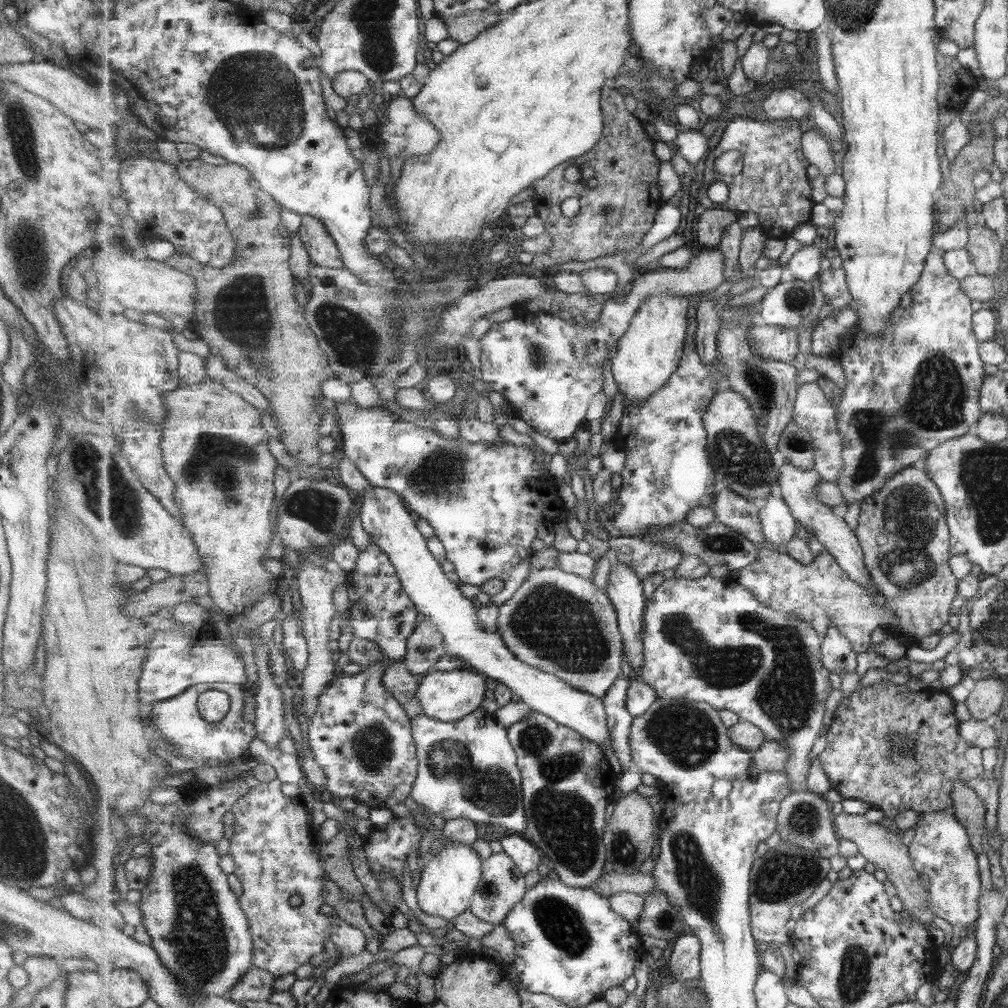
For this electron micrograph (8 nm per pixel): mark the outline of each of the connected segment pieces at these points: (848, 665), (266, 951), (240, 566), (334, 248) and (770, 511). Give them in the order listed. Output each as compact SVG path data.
M831 628L823 638L822 660L824 665L839 676L857 672L859 654L854 651L851 642L840 630Z
M281 780L260 783L251 789L233 809L235 833L230 839L231 851L221 859L227 874L235 874L242 883L241 906L248 914L256 946L253 965L272 972L276 977L294 973L301 964L307 964L325 950L325 940L330 940L333 915L319 913L323 904L322 890L327 875L323 863L313 852L314 829L309 810L299 796L287 797L281 792Z
M209 375L201 383L190 384L189 386L180 386L177 390L170 392L166 396L166 405L168 406L168 418L164 422L164 442L162 447L164 448L164 461L168 473L175 481L176 487L174 492L175 502L179 505L183 523L190 530L192 537L194 538L197 548L200 550L200 556L210 561L206 576L209 580L210 596L214 601L214 604L227 615L230 619L234 619L240 616L247 605L253 601L261 601L268 594L276 592L278 580L274 577L269 570L265 570L263 566L263 560L266 560L270 546L274 541L274 532L271 525L271 510L273 510L273 504L275 504L275 472L277 472L277 458L271 454L269 450L269 442L271 442L271 436L269 432L263 427L263 418L261 418L261 412L256 406L253 406L248 400L245 400L240 394L233 392L232 389L227 388L221 382L215 382Z
M303 215L298 235L306 245L309 258L315 265L327 268L345 268L344 258L325 224L312 216Z
M769 498L760 509L763 530L766 540L773 544L787 545L802 534L797 519L793 516L790 506L783 498Z

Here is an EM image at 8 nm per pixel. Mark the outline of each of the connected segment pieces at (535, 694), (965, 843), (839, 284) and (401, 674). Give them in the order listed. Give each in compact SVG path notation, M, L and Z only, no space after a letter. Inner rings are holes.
M371 487L365 491L359 504L362 528L370 536L372 543L388 553L389 559L395 565L397 576L400 577L405 592L412 598L417 611L443 635L448 654L460 658L467 669L509 686L517 699L529 704L532 711L576 729L587 741L601 746L607 745L614 754L604 700L573 687L553 673L525 664L525 661L515 658L498 633L485 632L478 617L479 607L475 608L475 604L463 596L463 592L459 590L460 584L454 584L445 576L443 566L429 552L427 538L419 532L401 494L388 488Z
M943 810L920 813L913 829L909 857L916 872L925 874L929 880L929 910L964 933L977 918L981 888L975 853L969 845L967 830L953 816L945 817Z
M844 267L827 269L820 273L820 290L824 295L825 302L832 306L832 313L844 310L846 306L853 304L854 298L848 287L847 274Z
M395 663L385 671L384 685L393 697L404 706L407 716L413 718L424 713L418 692L421 680L403 663Z

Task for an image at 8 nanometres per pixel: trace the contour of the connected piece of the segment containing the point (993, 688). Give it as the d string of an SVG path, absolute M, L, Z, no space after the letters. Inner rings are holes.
M991 674L986 679L975 681L973 689L964 701L970 719L984 722L989 716L998 714L1004 698L1003 691L1001 681Z

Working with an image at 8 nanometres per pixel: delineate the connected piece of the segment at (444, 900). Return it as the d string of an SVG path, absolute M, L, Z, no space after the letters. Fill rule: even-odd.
M454 841L447 846L442 845L434 859L423 867L417 887L417 901L425 913L455 922L463 912L470 910L470 904L483 878L484 861L471 845Z

